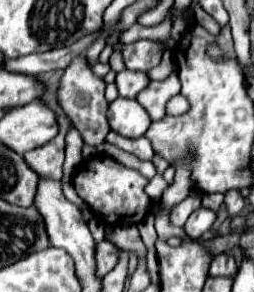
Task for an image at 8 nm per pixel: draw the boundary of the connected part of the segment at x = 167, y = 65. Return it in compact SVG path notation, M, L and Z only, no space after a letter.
M171 50L163 53L162 60L158 66L148 72L149 78L156 78L157 81L164 80L174 70L174 59Z

